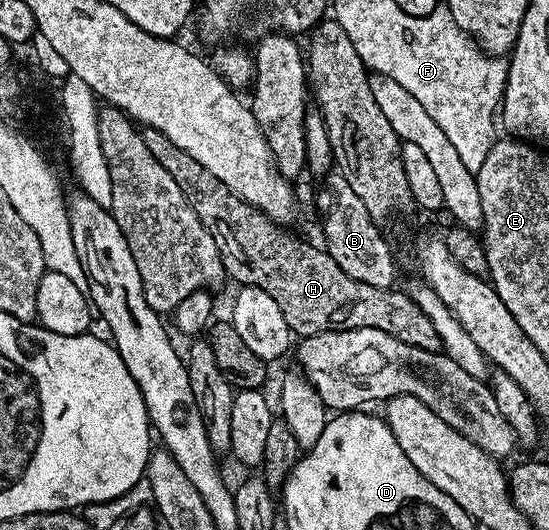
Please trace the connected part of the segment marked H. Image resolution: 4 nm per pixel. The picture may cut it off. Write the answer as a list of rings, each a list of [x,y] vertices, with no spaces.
[[[142,127],[141,132],[149,152],[180,185],[188,205],[195,210],[204,229],[212,233],[212,241],[216,241],[216,249],[220,249],[227,276],[231,280],[234,278],[238,285],[264,289],[280,305],[284,319],[295,336],[348,329],[380,329],[380,333],[396,337],[396,341],[404,341],[404,345],[442,351],[441,339],[432,321],[405,290],[376,289],[376,285],[364,285],[364,281],[348,277],[348,273],[344,273],[344,269],[340,269],[340,265],[336,265],[321,246],[313,247],[289,235],[285,226],[273,223],[267,215],[236,197],[224,181],[208,173],[208,169],[204,169],[200,161],[188,157],[184,149],[176,149],[164,133],[151,127]]]

